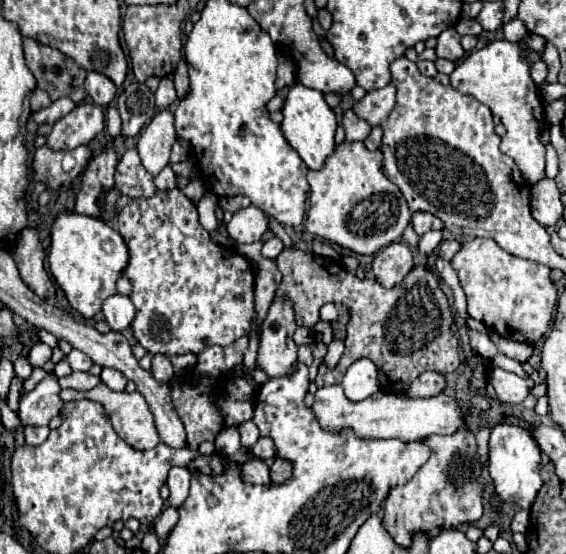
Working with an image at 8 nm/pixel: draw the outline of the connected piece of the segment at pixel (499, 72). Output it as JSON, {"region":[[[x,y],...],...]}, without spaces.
{"region":[[[501,39],[465,57],[451,73],[451,87],[473,95],[477,101],[487,105],[493,115],[499,115],[507,129],[507,133],[501,137],[500,150],[517,163],[523,177],[533,185],[545,177],[545,145],[539,141],[545,107],[541,105],[539,87],[531,79],[531,67],[533,59],[525,53],[521,43]]]}

